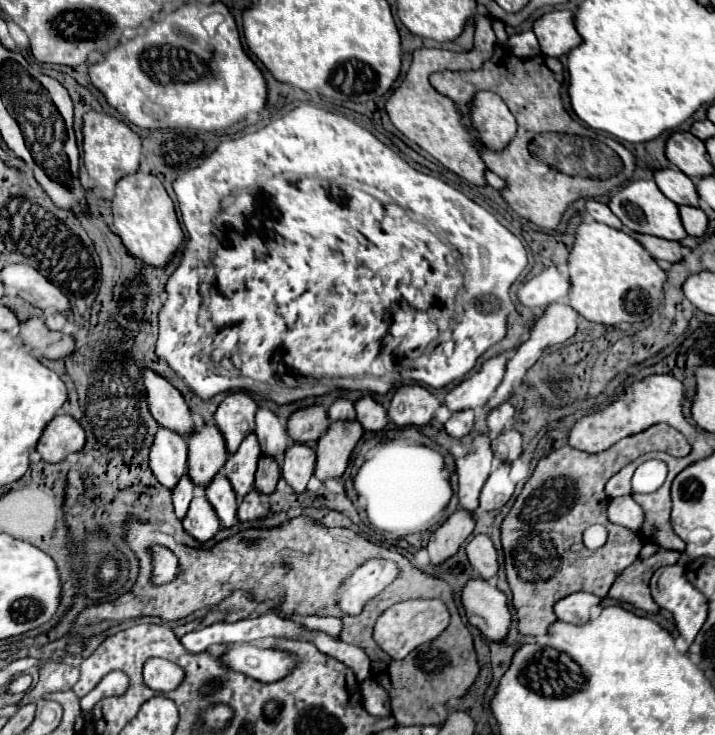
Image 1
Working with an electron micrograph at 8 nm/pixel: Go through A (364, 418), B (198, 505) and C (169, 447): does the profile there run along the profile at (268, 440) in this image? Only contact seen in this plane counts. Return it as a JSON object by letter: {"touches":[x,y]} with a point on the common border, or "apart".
{"A":"apart","B":"apart","C":"apart"}

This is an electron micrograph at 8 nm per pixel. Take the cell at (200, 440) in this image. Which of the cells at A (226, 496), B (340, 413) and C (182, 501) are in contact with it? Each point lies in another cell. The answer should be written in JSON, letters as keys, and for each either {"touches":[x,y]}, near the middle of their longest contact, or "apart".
{"A":{"touches":[211,480]},"B":"apart","C":{"touches":[192,481]}}

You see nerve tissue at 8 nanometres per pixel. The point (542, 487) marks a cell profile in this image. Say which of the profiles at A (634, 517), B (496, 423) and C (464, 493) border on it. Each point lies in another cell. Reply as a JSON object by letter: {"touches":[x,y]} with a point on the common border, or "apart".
{"A":{"touches":[616,523]},"B":"apart","C":"apart"}

